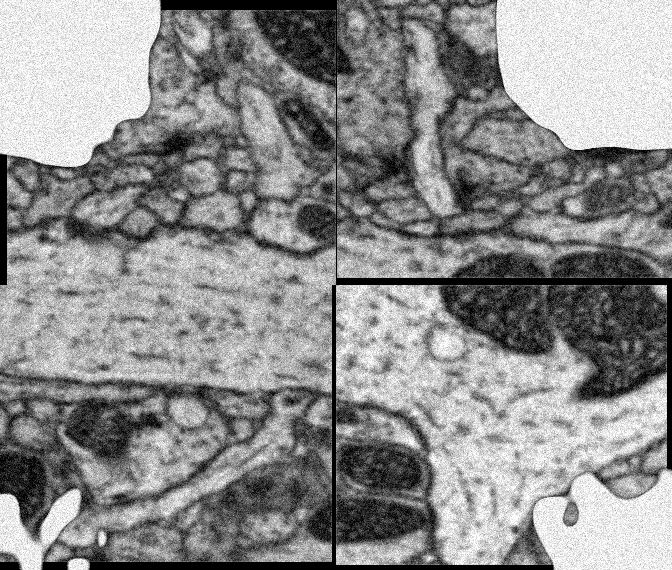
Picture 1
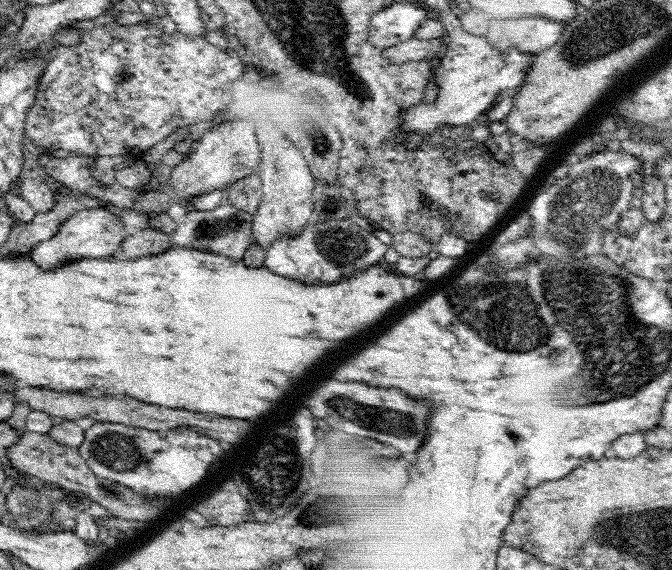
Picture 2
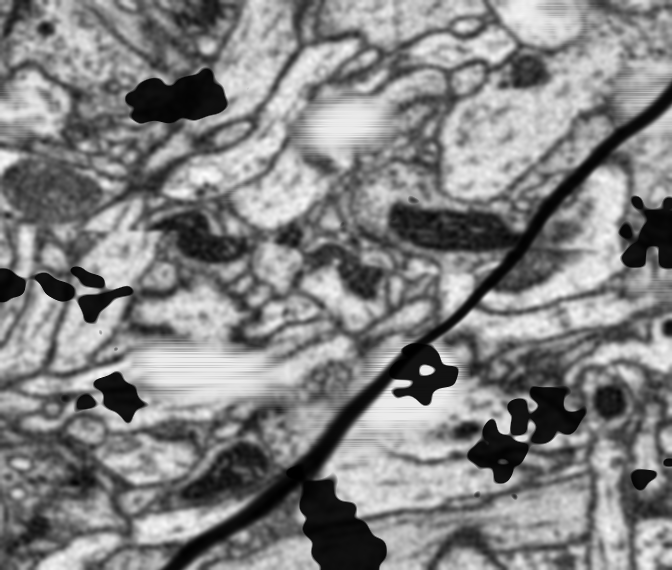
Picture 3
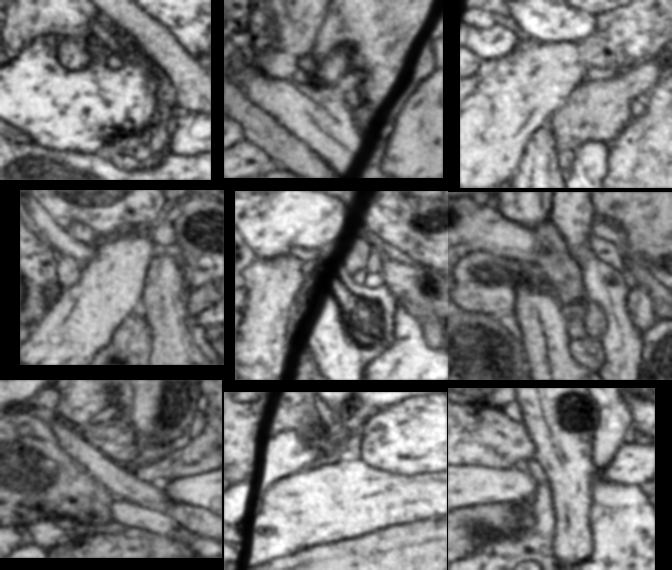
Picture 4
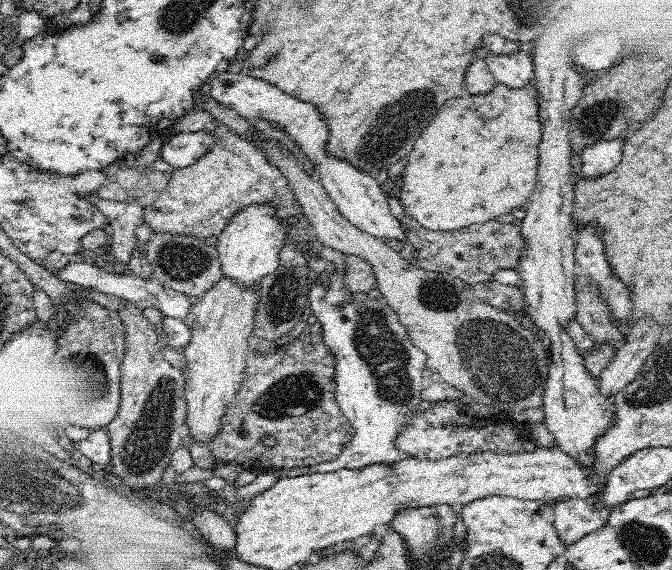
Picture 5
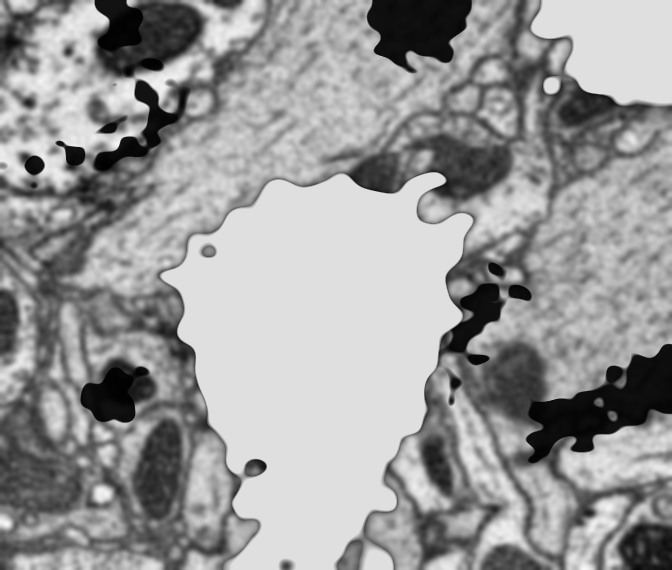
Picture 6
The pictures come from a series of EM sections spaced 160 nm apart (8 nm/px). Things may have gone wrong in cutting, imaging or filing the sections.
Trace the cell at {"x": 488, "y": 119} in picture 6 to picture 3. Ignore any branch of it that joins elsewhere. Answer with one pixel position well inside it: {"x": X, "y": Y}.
{"x": 493, "y": 44}

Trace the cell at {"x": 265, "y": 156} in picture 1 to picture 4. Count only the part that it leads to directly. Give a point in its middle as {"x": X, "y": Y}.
{"x": 273, "y": 283}

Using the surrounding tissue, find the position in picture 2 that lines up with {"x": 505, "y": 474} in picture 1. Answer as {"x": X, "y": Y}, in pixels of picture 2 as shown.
{"x": 496, "y": 464}

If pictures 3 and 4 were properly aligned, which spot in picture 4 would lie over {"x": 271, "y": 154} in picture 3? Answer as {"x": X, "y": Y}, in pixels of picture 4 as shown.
{"x": 290, "y": 139}

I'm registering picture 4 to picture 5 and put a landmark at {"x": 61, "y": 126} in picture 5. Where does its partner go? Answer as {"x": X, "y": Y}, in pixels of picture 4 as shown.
{"x": 57, "y": 119}

